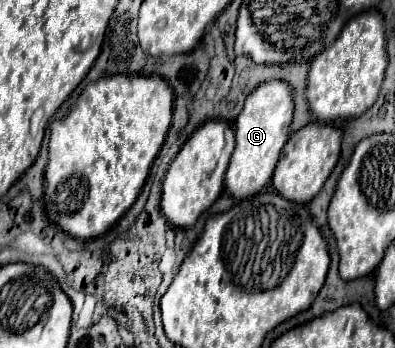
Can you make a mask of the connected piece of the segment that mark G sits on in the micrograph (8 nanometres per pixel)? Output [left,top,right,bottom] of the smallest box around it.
[226,79,294,199]

